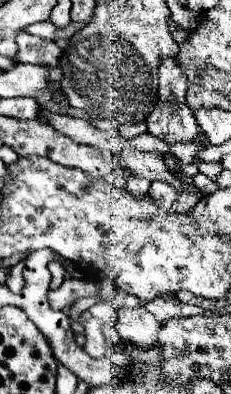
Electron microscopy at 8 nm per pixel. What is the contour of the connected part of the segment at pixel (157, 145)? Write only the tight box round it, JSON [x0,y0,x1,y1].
[130,133,169,154]

